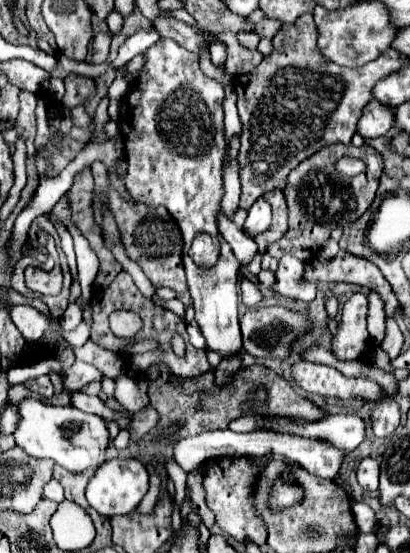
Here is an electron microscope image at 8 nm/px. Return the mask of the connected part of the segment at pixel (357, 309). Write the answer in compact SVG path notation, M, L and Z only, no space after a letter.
M353 294L345 303L340 322L329 320L333 332L331 346L333 354L341 360L363 358L369 350L369 332L367 332L367 296Z

